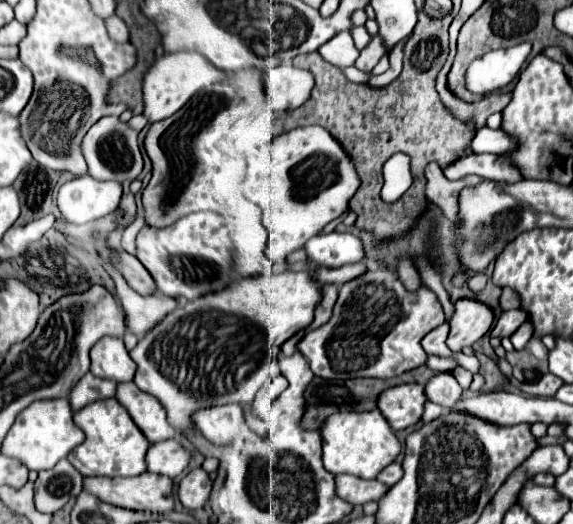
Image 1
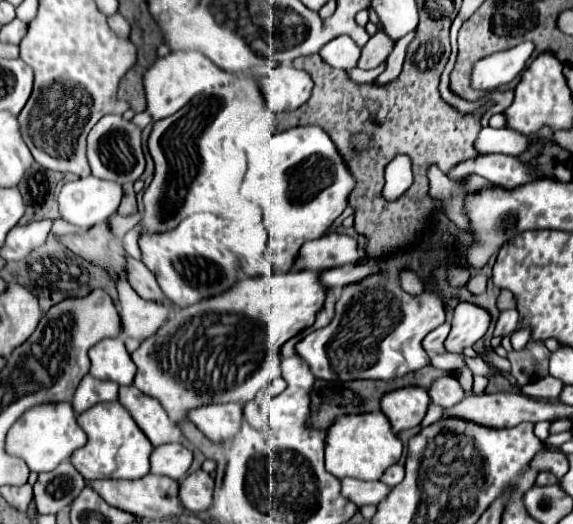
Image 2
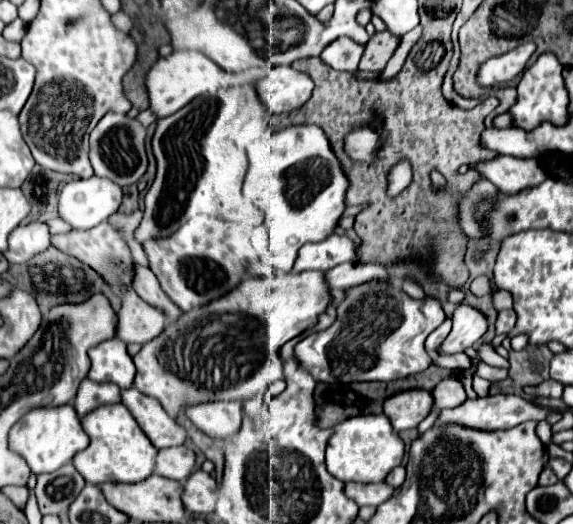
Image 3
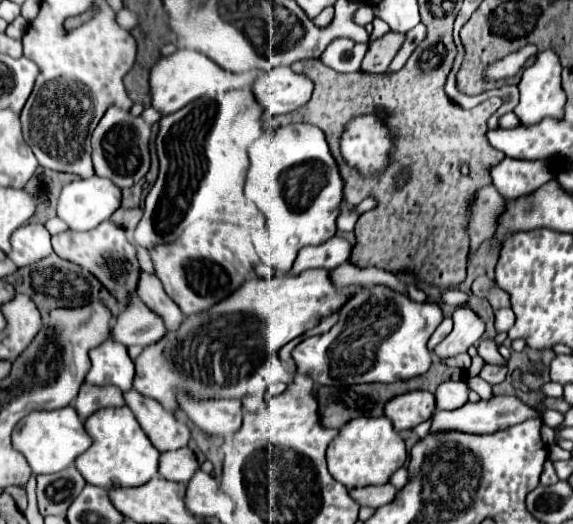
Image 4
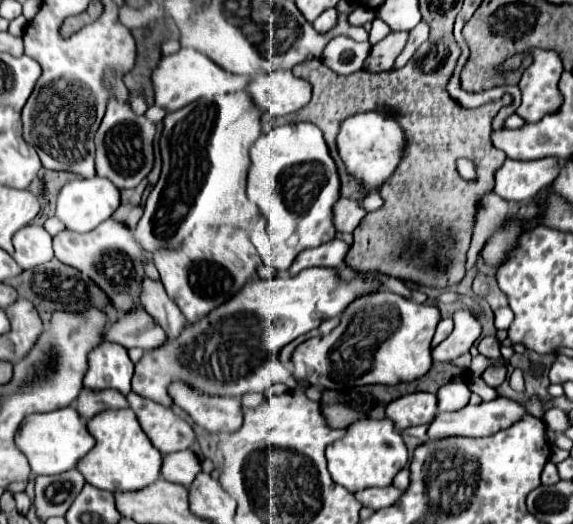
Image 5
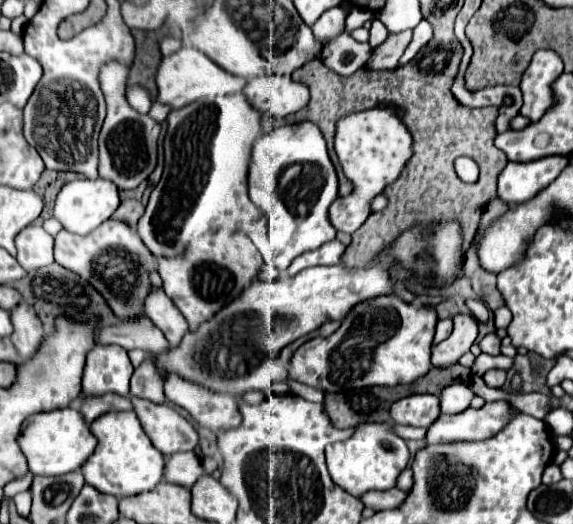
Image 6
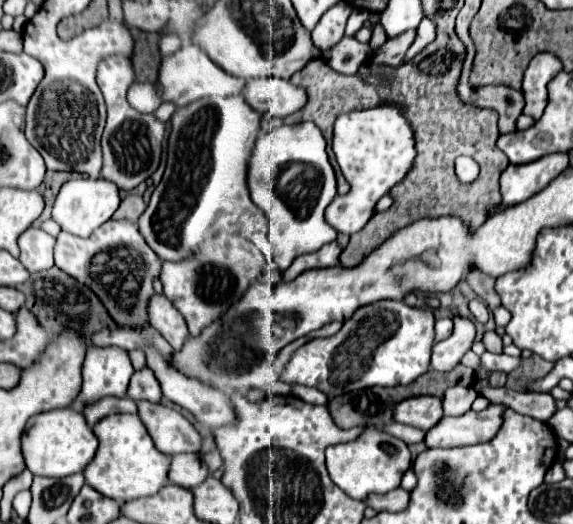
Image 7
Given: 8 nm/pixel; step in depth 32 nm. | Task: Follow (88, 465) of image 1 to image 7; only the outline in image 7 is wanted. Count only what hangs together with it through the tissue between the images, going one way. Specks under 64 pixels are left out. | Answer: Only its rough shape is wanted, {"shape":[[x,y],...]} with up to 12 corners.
{"shape":[[136,414],[94,426],[86,484],[120,504],[168,484],[170,456]]}

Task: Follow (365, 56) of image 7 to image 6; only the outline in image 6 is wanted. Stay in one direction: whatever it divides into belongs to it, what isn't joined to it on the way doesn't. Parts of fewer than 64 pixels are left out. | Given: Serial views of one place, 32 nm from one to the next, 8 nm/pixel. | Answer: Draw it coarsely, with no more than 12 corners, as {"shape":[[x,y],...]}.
{"shape":[[348,34],[322,50],[322,62],[342,76],[372,56],[370,44]]}

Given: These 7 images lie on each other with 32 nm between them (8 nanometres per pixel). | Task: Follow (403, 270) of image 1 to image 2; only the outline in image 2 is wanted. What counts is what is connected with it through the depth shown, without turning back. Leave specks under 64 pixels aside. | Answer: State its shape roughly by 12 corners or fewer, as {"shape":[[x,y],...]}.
{"shape":[[402,272],[402,290],[420,296],[422,282],[412,272]]}

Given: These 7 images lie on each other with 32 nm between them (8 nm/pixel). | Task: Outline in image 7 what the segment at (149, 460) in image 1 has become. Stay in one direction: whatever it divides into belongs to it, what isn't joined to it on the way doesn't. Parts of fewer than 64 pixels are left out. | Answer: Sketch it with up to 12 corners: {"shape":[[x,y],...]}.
{"shape":[[176,454],[170,484],[194,490],[210,476],[198,454]]}

